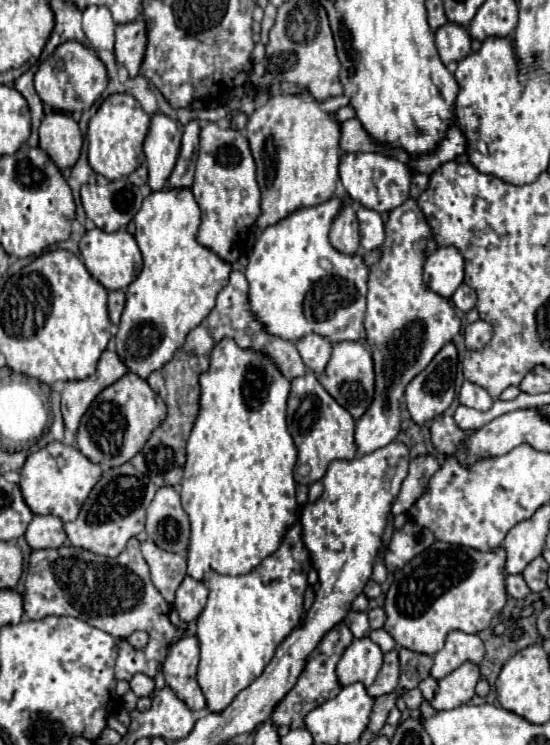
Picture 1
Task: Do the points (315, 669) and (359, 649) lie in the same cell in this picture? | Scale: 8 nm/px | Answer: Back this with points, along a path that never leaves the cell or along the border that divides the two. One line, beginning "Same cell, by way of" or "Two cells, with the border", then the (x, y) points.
Two cells, with the border (343, 687), (337, 679), (337, 665), (340, 658), (344, 655), (346, 648), (355, 639)

